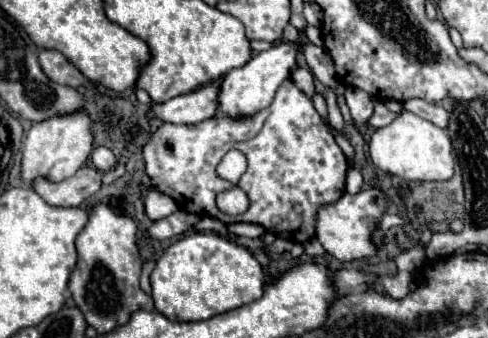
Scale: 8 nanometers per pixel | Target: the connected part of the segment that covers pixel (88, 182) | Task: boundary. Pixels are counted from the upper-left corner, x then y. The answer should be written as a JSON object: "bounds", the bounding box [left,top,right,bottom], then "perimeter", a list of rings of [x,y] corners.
{"bounds":[33,166,101,206],"perimeter":[[[83,166],[75,176],[61,182],[37,176],[33,180],[33,190],[37,190],[37,194],[51,206],[81,206],[99,192],[101,184],[101,172],[97,168]]]}

